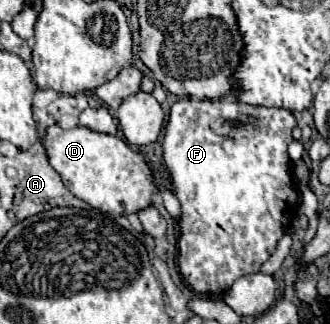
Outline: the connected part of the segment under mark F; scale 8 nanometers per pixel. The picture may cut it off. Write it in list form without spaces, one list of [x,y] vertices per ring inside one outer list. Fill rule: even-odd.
[[[181,99],[173,103],[163,135],[163,161],[173,181],[173,193],[181,203],[177,265],[181,277],[195,293],[225,293],[239,277],[257,273],[275,251],[277,241],[291,223],[297,199],[287,155],[295,127],[297,119],[293,113],[277,107],[251,107],[227,99]]]

